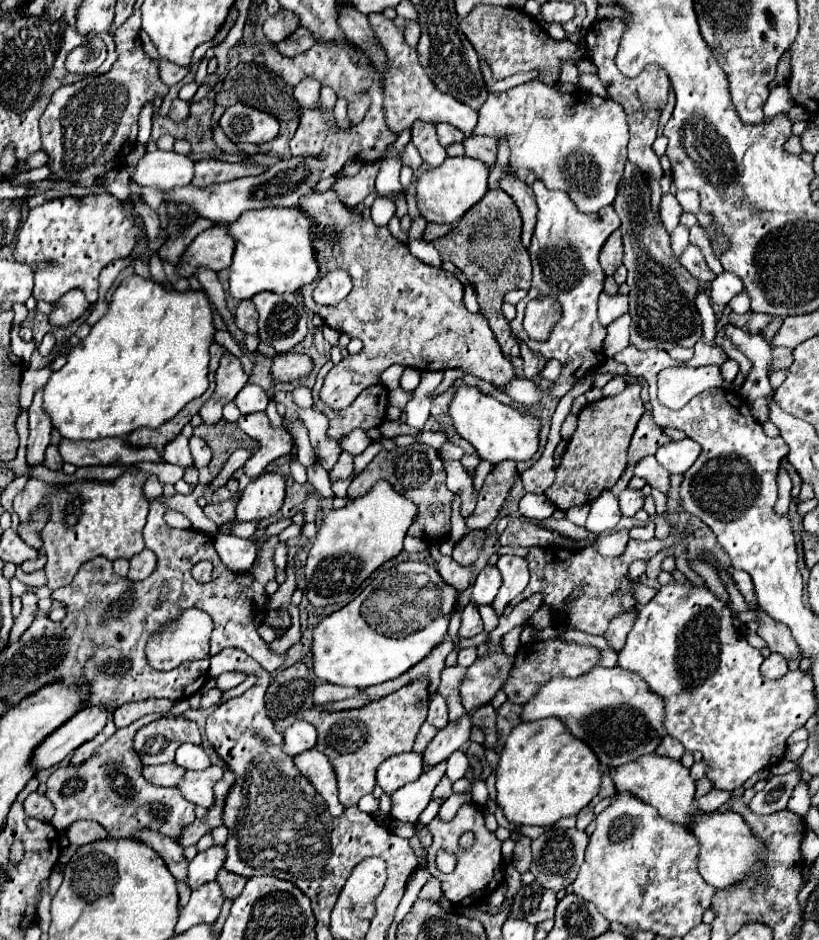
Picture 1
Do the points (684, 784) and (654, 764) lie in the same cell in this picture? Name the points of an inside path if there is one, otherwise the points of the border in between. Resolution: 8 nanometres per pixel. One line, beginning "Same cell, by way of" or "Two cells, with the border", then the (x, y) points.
Same cell, by way of (685, 782), (677, 780)

